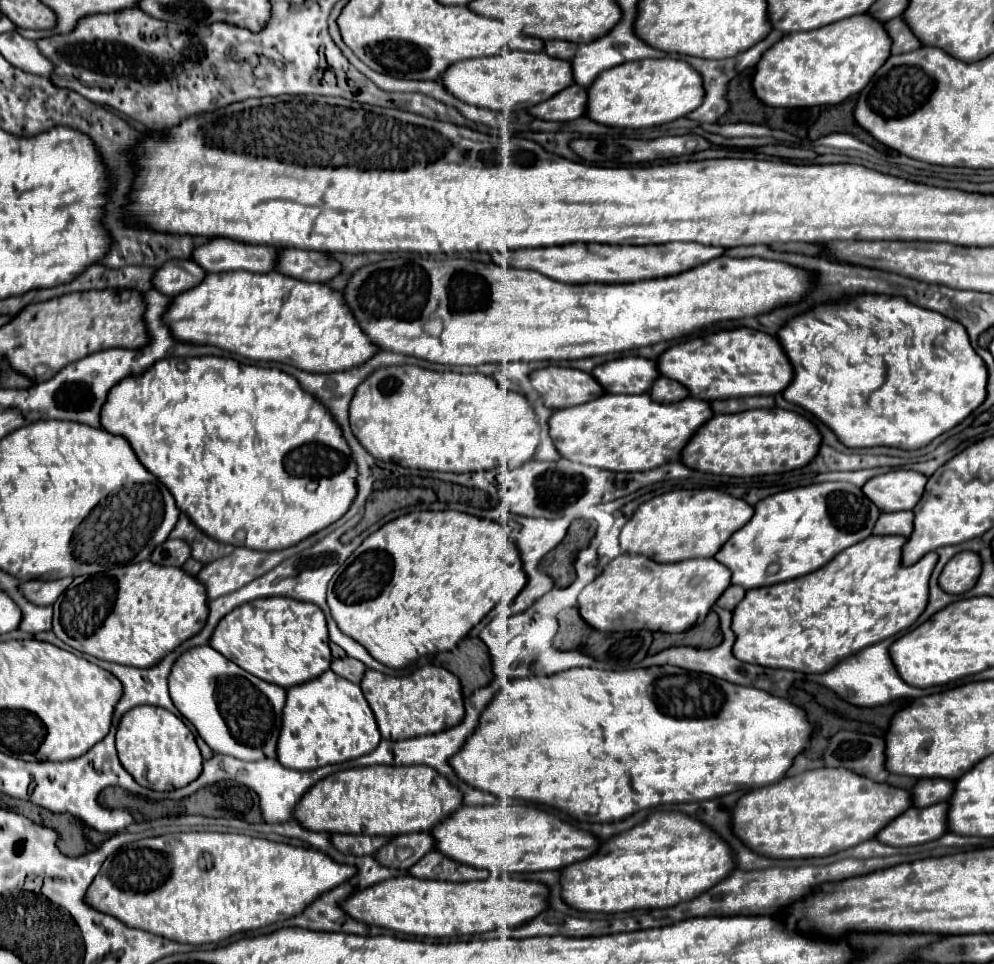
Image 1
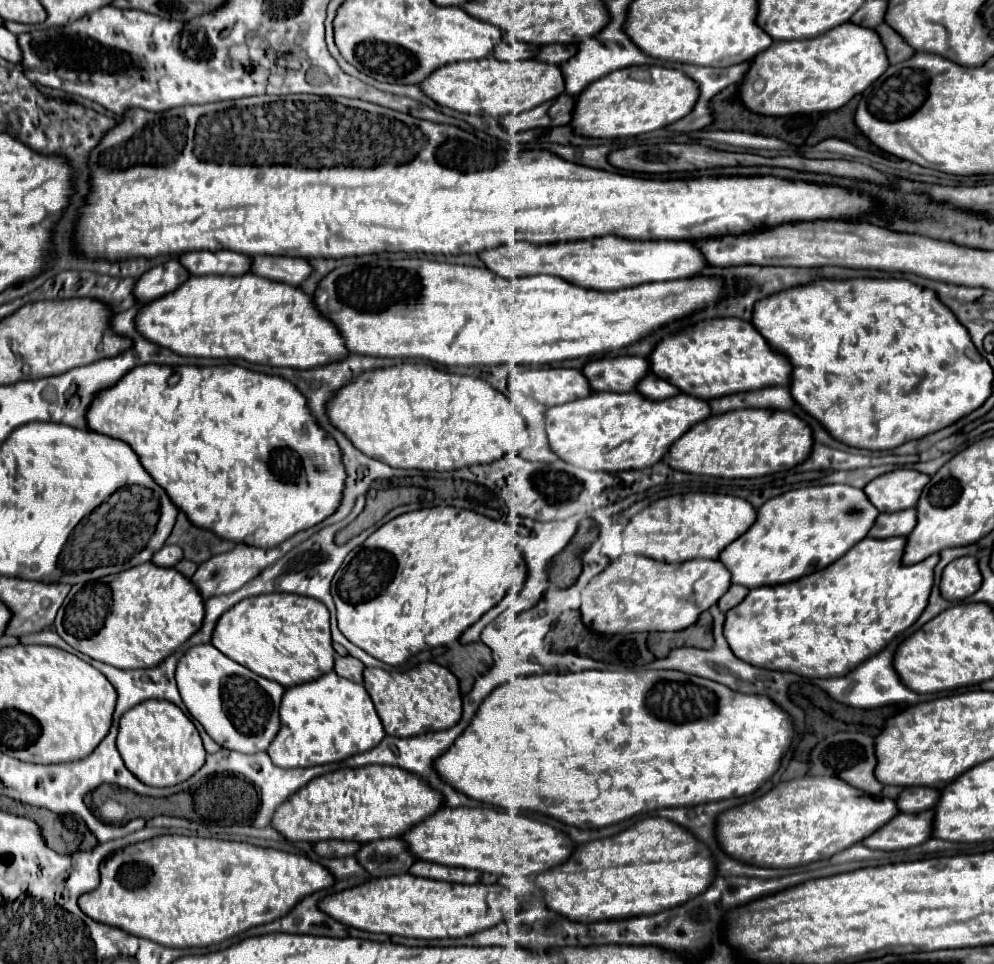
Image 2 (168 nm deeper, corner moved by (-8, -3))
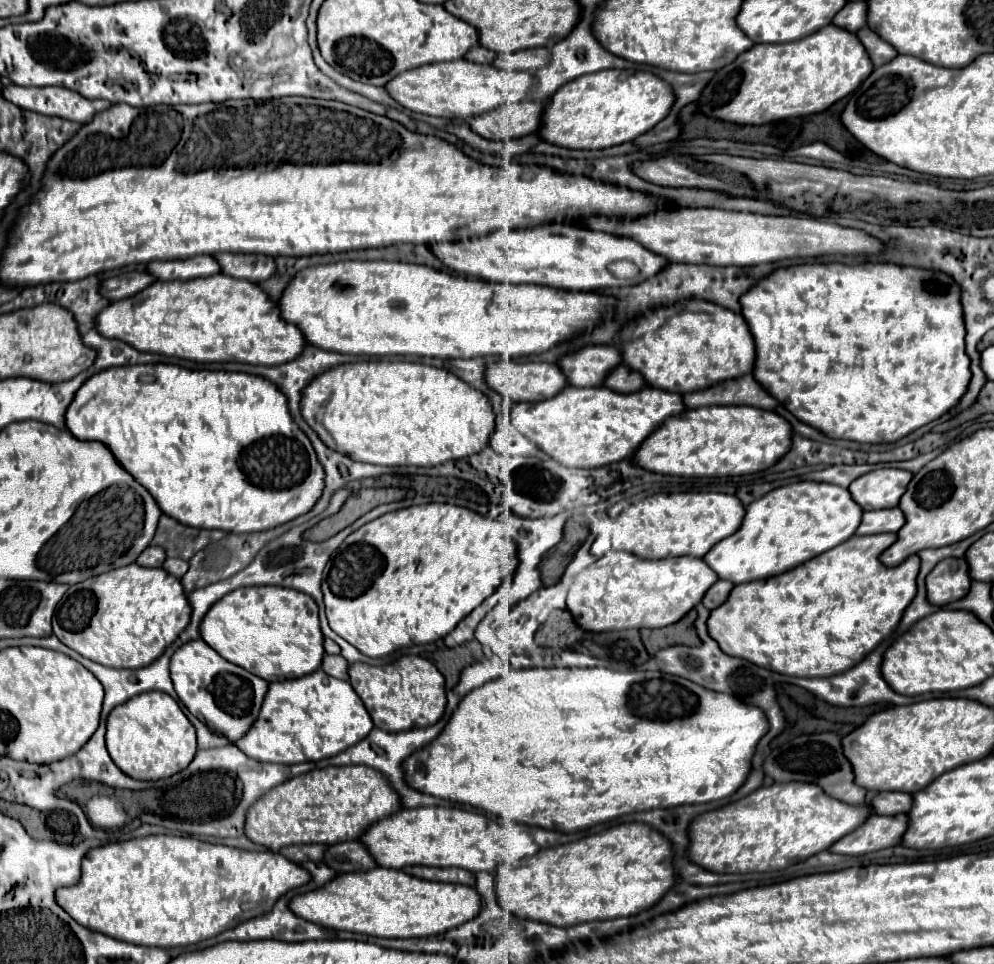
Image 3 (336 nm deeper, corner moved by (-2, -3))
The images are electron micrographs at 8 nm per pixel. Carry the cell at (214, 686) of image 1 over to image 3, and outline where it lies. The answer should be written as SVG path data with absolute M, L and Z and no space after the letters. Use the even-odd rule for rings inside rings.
M202 639L188 641L176 649L170 661L170 675L176 695L186 705L186 709L198 717L212 733L226 737L230 743L242 739L252 723L256 723L264 693L268 693L268 683L264 679L222 659Z

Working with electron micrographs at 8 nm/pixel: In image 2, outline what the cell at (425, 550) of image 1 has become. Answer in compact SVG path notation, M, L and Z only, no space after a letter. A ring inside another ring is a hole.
M448 505L418 509L390 519L356 549L350 563L334 581L332 597L336 603L338 629L348 641L394 667L424 649L456 641L492 609L510 587L522 587L526 581L526 563L516 539L518 533L510 523Z

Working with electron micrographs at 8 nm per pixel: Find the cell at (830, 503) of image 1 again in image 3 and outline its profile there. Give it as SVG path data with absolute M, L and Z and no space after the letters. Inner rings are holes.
M816 481L790 483L750 503L742 527L734 535L716 543L706 553L704 561L720 579L736 585L768 579L844 543L854 535L860 519L862 509L848 489Z

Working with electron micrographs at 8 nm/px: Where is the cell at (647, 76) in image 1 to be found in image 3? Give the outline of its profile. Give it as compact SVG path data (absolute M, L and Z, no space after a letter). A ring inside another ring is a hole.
M608 69L582 75L560 87L544 111L540 137L566 149L606 149L634 141L660 123L672 109L676 97L664 79L650 71Z

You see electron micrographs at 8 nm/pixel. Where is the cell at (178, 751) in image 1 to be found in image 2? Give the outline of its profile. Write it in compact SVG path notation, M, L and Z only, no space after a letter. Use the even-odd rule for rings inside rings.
M142 701L120 719L116 747L124 765L142 783L152 787L172 787L192 777L204 763L206 751L194 723L170 701Z

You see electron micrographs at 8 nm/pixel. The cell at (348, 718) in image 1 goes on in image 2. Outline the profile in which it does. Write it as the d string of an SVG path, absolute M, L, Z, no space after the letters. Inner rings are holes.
M330 671L316 681L284 691L280 703L280 731L266 753L278 767L314 767L372 749L384 735L384 727L364 685L342 679Z

